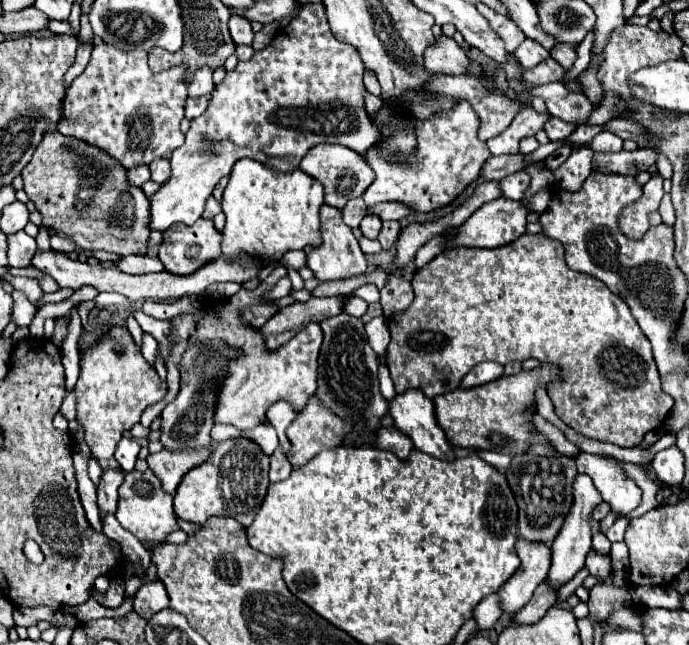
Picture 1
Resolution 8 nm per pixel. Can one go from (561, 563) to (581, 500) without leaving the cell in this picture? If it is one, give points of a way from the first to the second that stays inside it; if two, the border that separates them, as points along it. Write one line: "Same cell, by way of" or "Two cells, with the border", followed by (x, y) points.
Same cell, by way of (571, 532)

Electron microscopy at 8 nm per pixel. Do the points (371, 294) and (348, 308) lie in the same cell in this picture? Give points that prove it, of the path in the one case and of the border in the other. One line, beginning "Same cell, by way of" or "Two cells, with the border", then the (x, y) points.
Two cells, with the border (355, 293), (356, 296), (363, 298), (367, 303), (369, 303)

